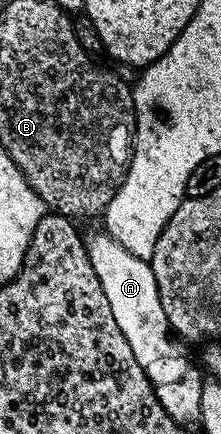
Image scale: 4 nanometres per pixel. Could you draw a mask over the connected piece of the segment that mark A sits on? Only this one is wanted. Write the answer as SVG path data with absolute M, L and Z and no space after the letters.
M109 232L100 233L85 240L86 252L92 261L93 271L100 281L101 289L108 297L108 305L125 340L131 346L132 355L144 368L157 366L167 359L185 356L185 344L172 336L170 322L165 316L156 286L155 274L150 263L142 258L133 257Z

